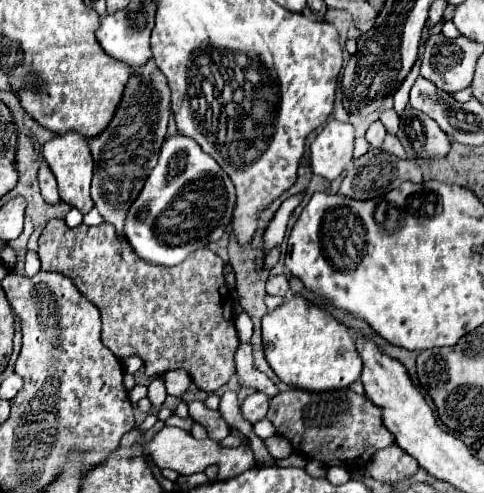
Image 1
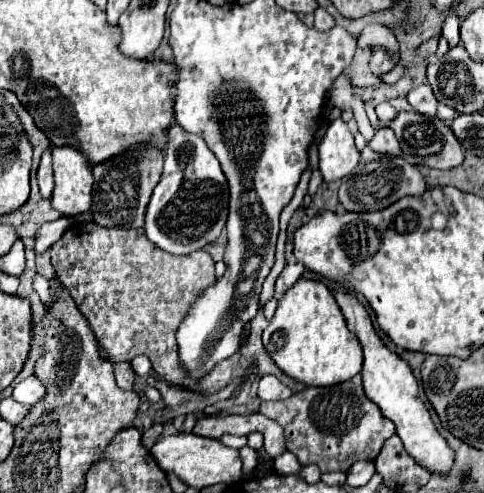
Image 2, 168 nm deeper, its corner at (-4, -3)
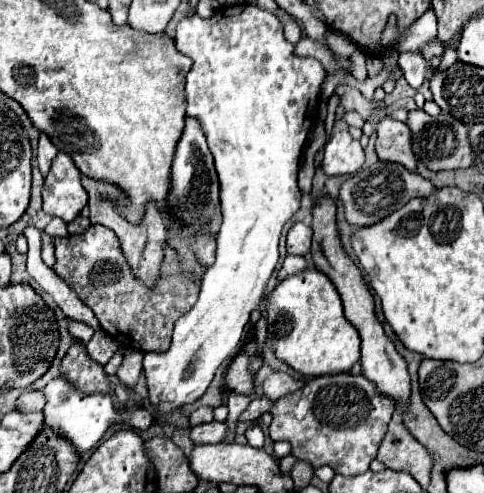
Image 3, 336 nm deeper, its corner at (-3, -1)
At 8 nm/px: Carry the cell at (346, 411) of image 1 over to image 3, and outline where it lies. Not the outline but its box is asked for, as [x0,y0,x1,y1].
[269,376,395,476]

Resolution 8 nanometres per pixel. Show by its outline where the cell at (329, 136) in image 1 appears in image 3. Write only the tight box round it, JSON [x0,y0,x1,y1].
[321,130,365,176]

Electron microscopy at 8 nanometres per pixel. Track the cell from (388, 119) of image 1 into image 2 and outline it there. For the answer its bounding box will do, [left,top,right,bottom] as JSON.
[376,102,398,120]

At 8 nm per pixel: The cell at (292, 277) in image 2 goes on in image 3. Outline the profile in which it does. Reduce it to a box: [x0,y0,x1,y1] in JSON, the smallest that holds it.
[277,256,307,280]

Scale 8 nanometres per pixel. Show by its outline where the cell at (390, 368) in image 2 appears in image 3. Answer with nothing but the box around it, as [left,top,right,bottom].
[311,196,411,406]

